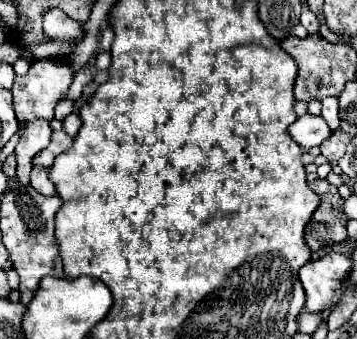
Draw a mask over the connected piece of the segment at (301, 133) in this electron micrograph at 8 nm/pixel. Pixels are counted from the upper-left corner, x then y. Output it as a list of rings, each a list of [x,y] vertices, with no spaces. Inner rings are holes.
[[[311,113],[297,117],[297,121],[289,127],[289,133],[301,147],[319,147],[325,139],[331,137],[331,129],[327,127],[325,119]]]

